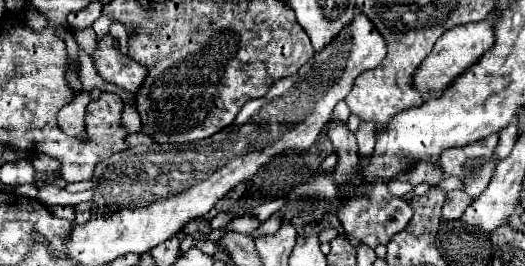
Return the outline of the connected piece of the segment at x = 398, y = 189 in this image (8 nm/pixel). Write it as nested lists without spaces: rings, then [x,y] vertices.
[[[392,178],[392,180],[388,180],[388,182],[386,182],[386,186],[388,186],[388,190],[390,190],[392,194],[396,194],[396,196],[404,196],[404,194],[408,194],[408,192],[412,190],[412,186],[410,186],[408,182],[398,180],[398,178],[396,178],[396,180],[394,180],[394,178]]]

